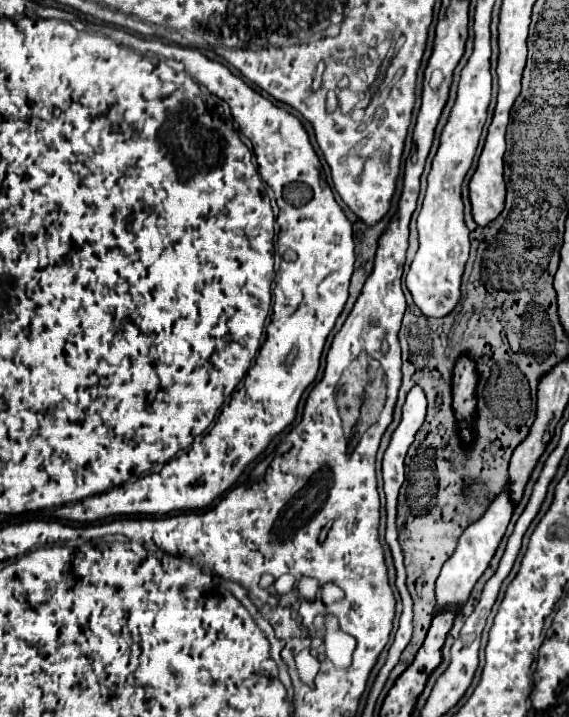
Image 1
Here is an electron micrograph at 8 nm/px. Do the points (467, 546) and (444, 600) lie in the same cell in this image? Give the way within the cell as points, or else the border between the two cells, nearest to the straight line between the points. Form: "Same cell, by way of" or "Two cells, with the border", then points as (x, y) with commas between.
Same cell, by way of (456, 573)

